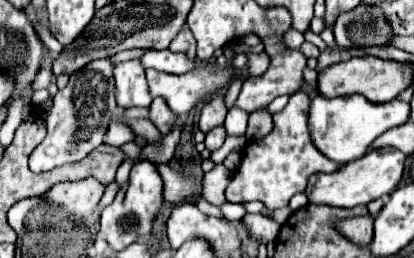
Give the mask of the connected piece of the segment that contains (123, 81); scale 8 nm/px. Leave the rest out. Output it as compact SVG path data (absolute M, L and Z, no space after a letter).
M127 60L115 66L115 86L117 86L117 104L121 108L129 106L149 106L149 86L145 80L145 68L141 60Z

